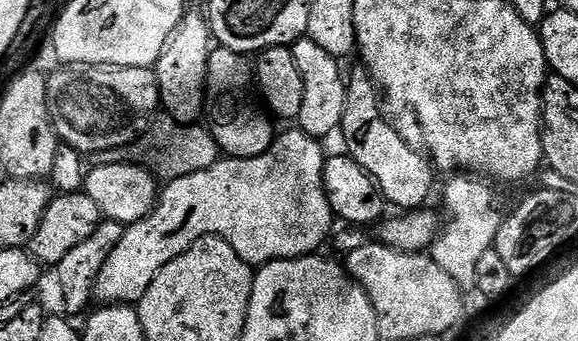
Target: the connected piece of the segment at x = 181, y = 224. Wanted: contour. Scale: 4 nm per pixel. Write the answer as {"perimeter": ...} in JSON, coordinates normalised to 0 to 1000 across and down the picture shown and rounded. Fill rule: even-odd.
{"perimeter":[[[516,372],[505,378],[500,390],[491,390],[476,405],[471,428],[453,455],[445,460],[394,460],[382,466],[367,484],[356,501],[343,501],[336,513],[322,513],[315,525],[301,525],[289,534],[275,557],[273,587],[268,607],[260,625],[239,654],[220,663],[211,689],[211,713],[204,713],[204,724],[197,724],[197,736],[190,736],[190,760],[183,760],[176,795],[170,795],[170,818],[163,830],[161,874],[175,897],[182,894],[225,894],[234,897],[246,877],[246,865],[253,865],[253,842],[260,842],[260,830],[266,830],[266,806],[273,806],[273,795],[280,783],[287,783],[287,771],[294,771],[294,760],[301,760],[308,748],[315,748],[341,707],[351,695],[381,695],[391,713],[398,713],[398,724],[405,724],[405,736],[412,736],[415,757],[429,777],[448,783],[464,777],[471,765],[502,765],[509,754],[529,754],[548,739],[547,730],[567,692],[574,683],[574,648],[578,651],[578,628],[571,595],[567,592],[567,566],[561,557],[561,466],[564,440],[559,437],[555,416],[548,405],[538,402],[524,390]]]}

